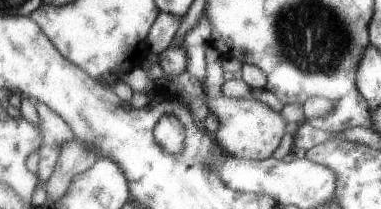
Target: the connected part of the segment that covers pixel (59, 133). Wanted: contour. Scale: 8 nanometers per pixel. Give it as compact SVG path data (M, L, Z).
M35 101L35 106L41 119L37 126L44 139L44 143L42 143L40 151L38 151L40 161L36 174L38 174L39 181L46 183L57 167L61 147L74 138L75 134L69 122L63 120L53 108L48 107L44 102L38 101Z

